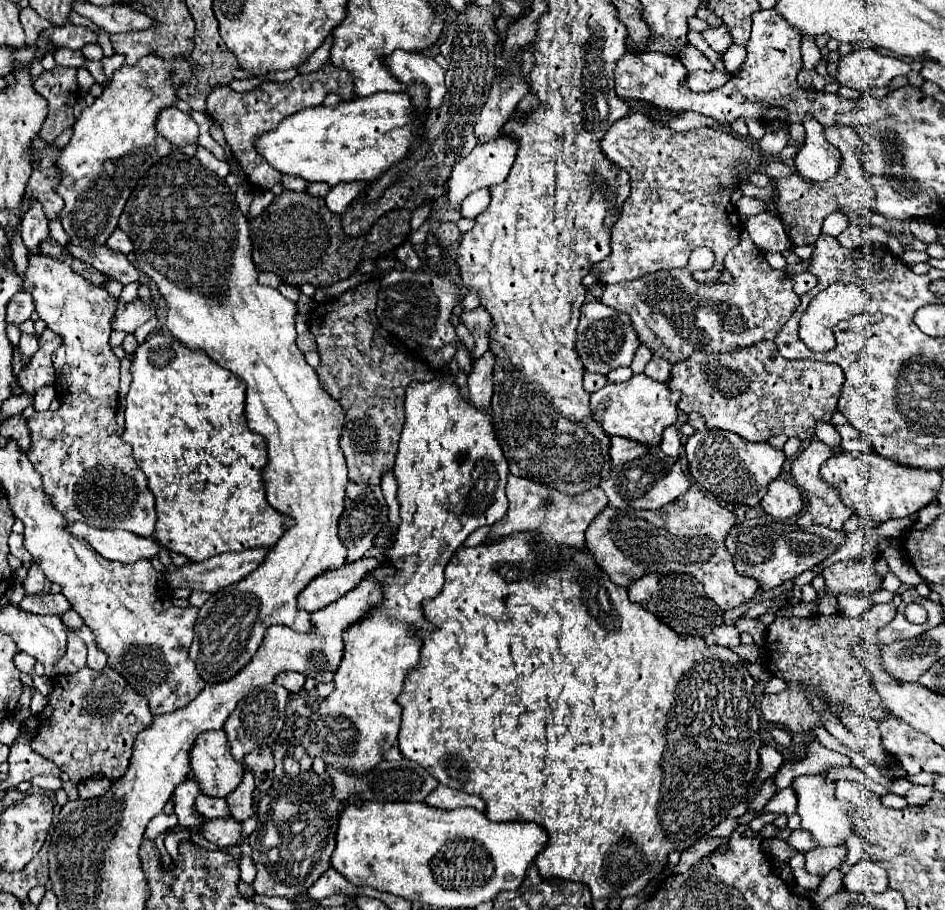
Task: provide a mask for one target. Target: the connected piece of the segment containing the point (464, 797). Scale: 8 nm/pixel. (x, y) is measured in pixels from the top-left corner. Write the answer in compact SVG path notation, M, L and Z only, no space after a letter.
M438 784L434 788L434 792L430 792L430 796L426 796L424 802L428 806L442 808L442 810L454 810L454 808L470 806L470 808L476 808L478 812L484 812L484 808L486 808L482 798L466 794L466 792L460 792L460 790L450 790L450 788L442 786L442 784Z

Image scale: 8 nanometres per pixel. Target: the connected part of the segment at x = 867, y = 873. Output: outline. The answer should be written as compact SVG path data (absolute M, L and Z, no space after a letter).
M862 858L844 876L844 886L846 890L854 890L854 892L878 894L889 888L888 874L886 870L882 870L882 866L874 864L870 858Z

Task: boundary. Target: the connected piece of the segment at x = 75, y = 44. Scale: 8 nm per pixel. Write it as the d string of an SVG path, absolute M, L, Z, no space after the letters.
M50 26L42 32L42 36L52 38L56 48L70 48L70 50L82 50L86 44L96 44L98 34L86 26Z

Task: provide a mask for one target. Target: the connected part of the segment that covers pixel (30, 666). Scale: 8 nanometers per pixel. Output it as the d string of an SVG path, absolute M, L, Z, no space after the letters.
M18 652L16 654L16 666L20 672L28 674L28 676L34 676L34 666L36 666L36 660L30 658L26 652Z

